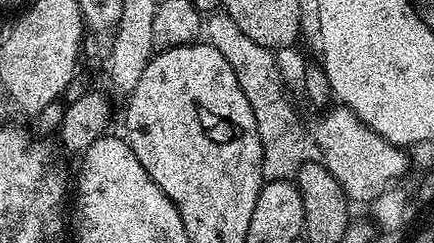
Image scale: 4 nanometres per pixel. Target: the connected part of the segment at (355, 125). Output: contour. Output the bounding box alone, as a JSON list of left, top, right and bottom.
[312,104,408,204]

